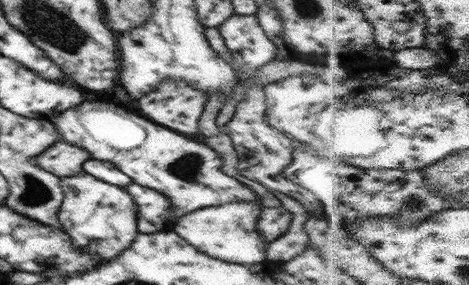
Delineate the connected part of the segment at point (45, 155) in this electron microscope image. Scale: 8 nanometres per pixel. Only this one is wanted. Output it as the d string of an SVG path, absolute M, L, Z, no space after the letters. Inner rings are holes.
M61 141L53 143L41 155L34 156L41 169L61 178L84 173L83 161L89 157L91 155L85 149L69 145L69 143L61 143Z

